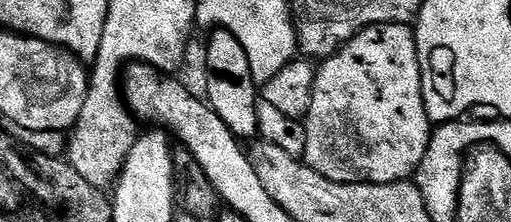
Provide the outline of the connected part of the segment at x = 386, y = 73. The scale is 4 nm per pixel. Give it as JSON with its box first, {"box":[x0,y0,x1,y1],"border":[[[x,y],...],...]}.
{"box":[303,24,431,184],"border":[[[407,24],[362,28],[354,40],[322,59],[320,64],[313,78],[309,113],[303,121],[307,134],[303,163],[336,184],[400,184],[408,181],[421,165],[431,135],[431,121],[421,93],[421,67],[414,29]]]}

